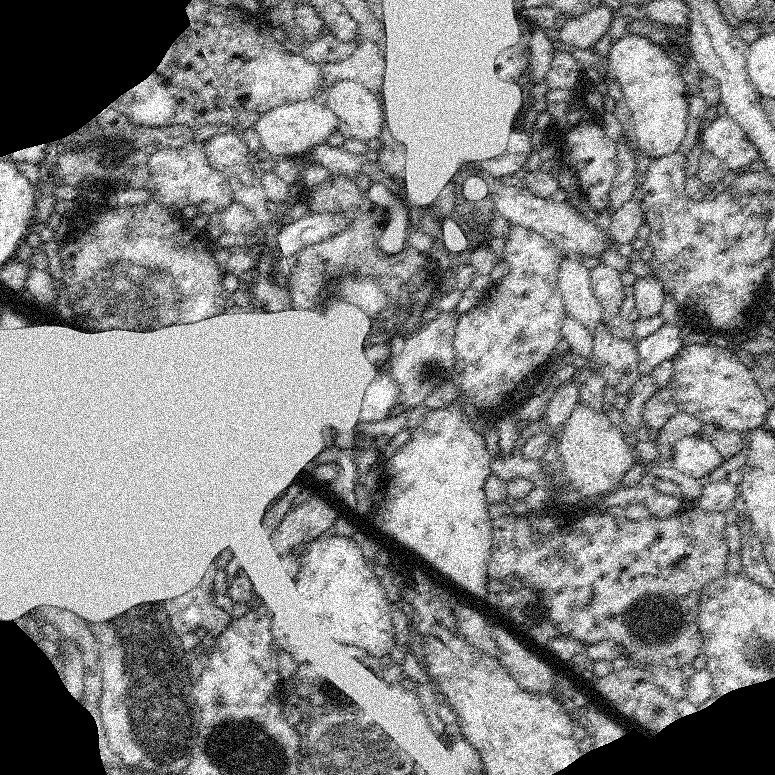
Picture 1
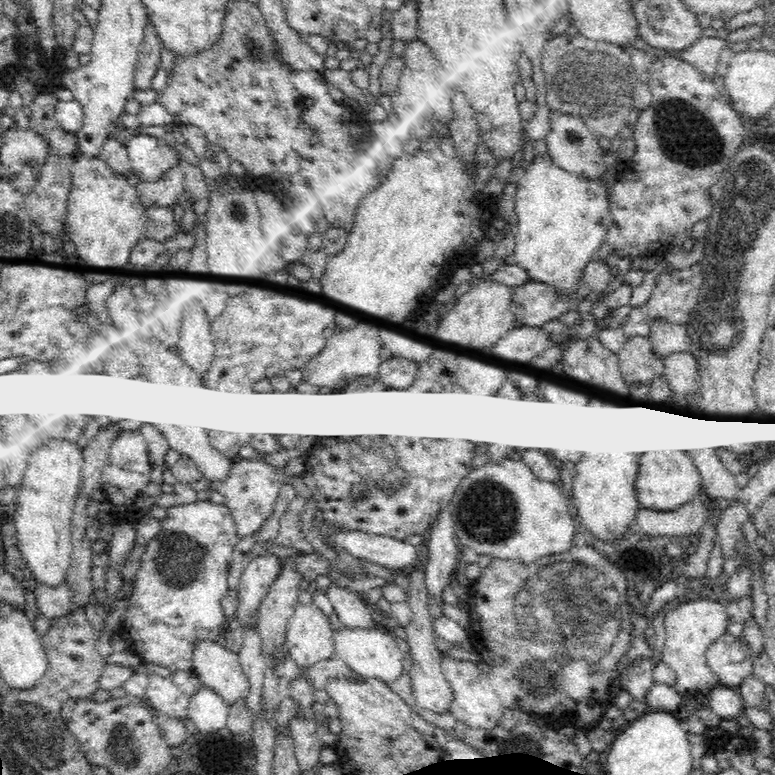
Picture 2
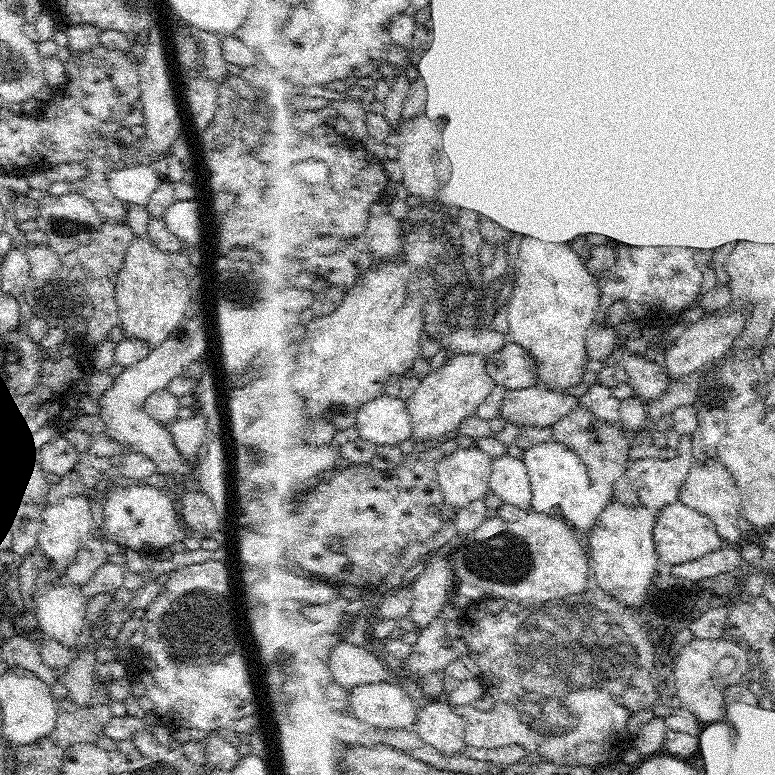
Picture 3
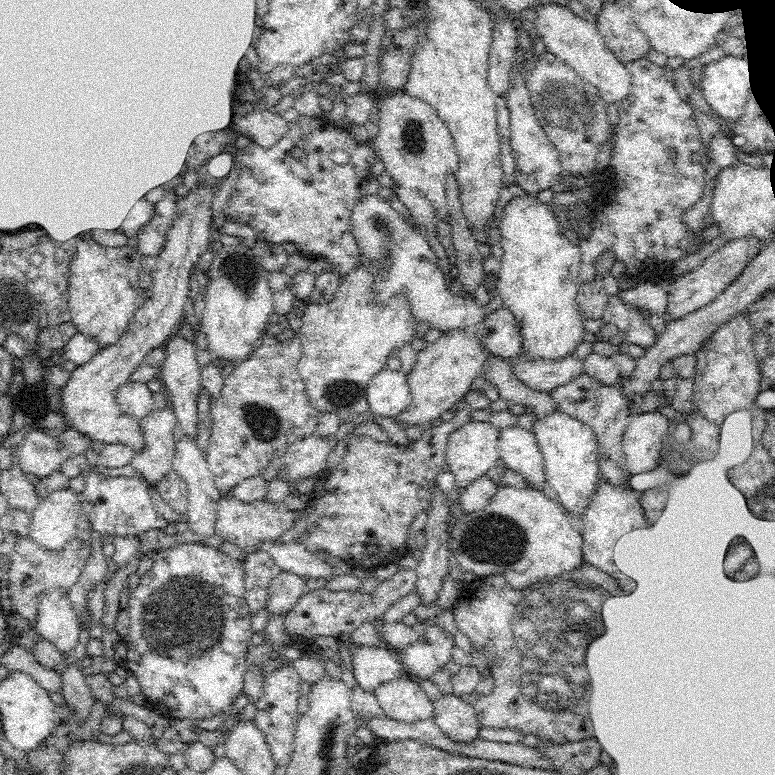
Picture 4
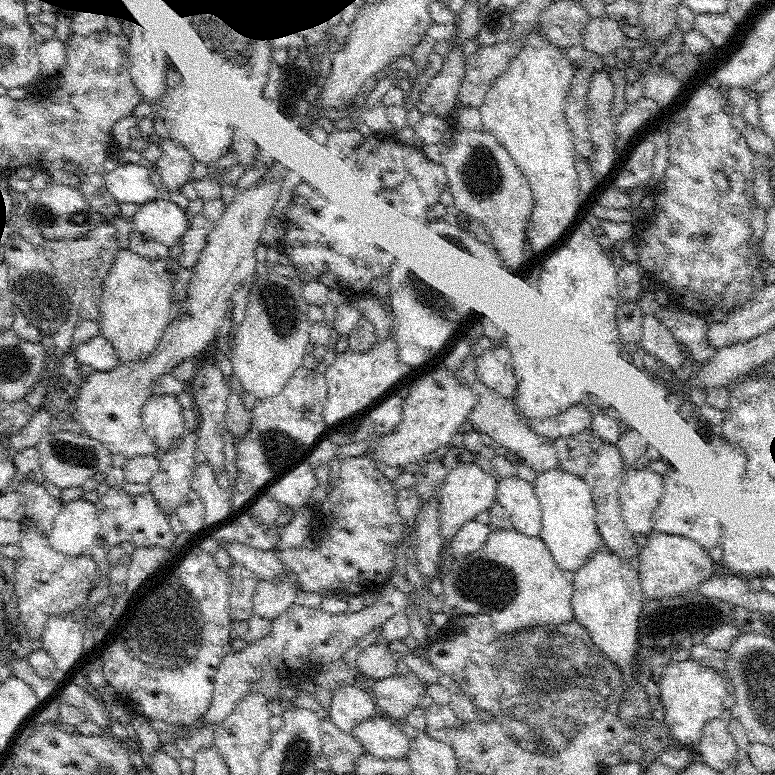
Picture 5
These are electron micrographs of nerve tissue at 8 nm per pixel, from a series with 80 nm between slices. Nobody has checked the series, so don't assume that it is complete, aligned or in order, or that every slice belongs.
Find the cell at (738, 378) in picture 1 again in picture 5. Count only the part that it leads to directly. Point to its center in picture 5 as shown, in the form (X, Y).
(137, 302)

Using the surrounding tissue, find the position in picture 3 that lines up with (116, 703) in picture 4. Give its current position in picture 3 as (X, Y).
(121, 710)

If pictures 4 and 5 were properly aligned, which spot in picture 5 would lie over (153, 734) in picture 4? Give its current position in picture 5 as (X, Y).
(119, 730)

